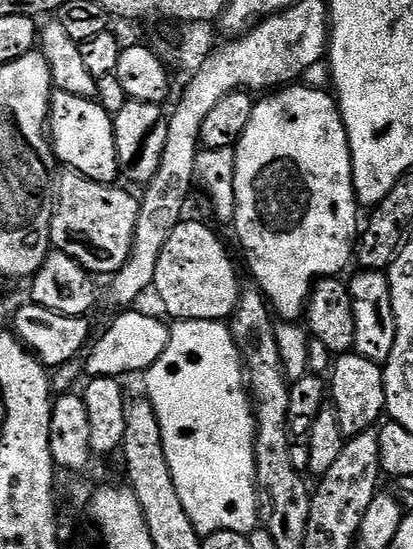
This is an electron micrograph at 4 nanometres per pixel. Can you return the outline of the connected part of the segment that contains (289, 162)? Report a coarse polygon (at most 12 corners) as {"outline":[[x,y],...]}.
{"outline":[[293,83],[237,140],[232,228],[293,323],[359,241],[336,96]]}

